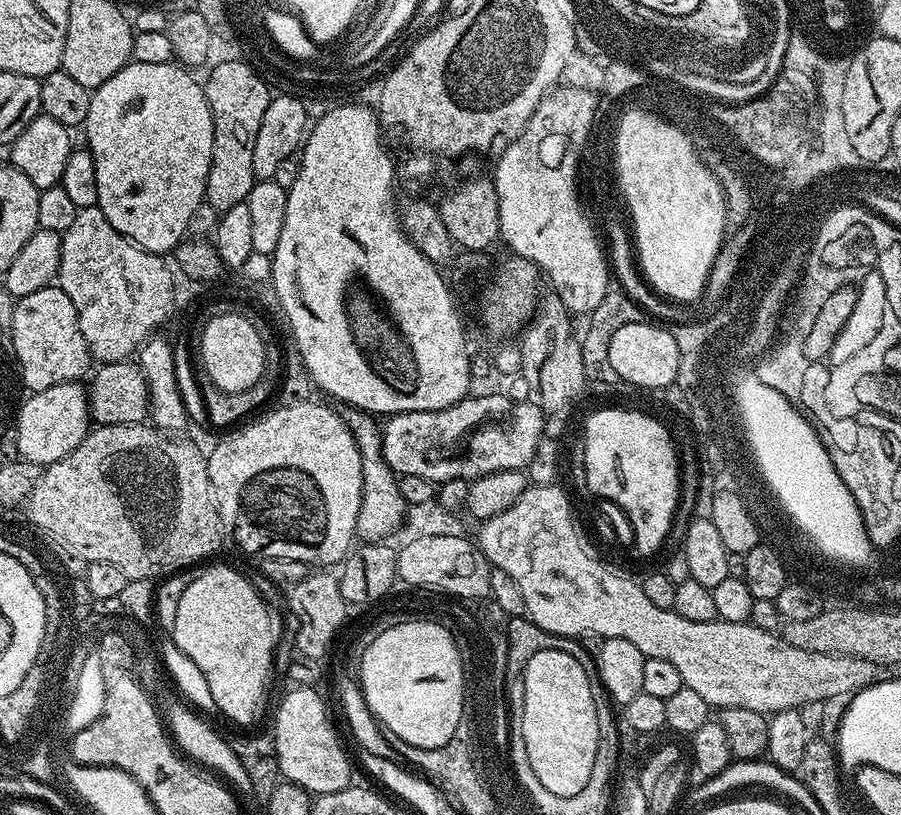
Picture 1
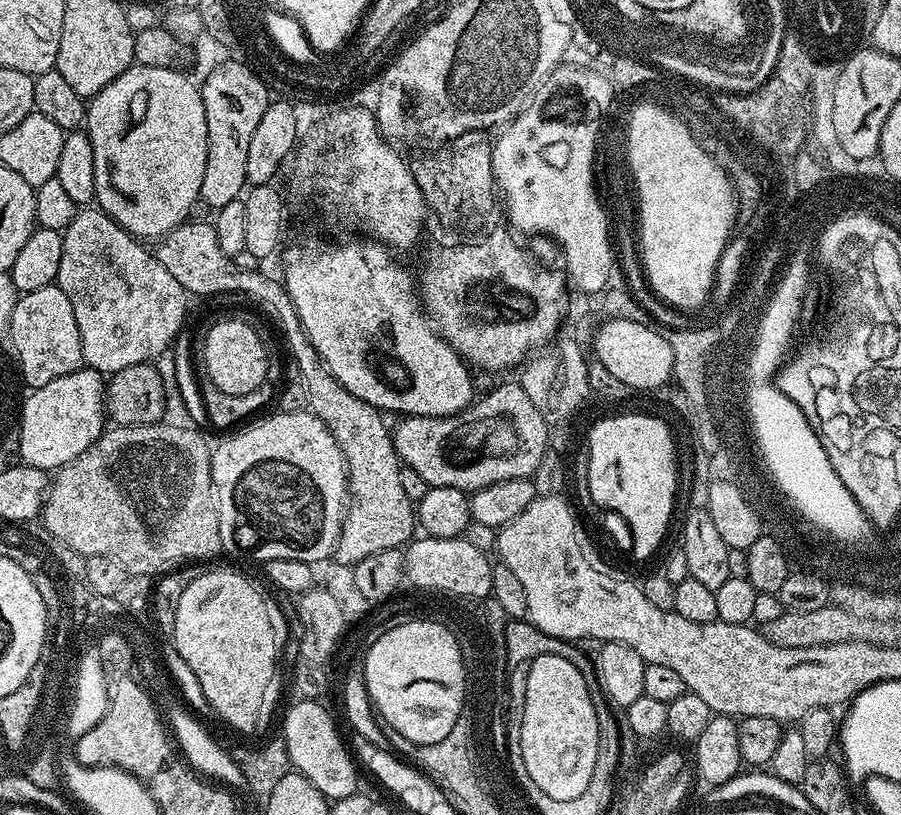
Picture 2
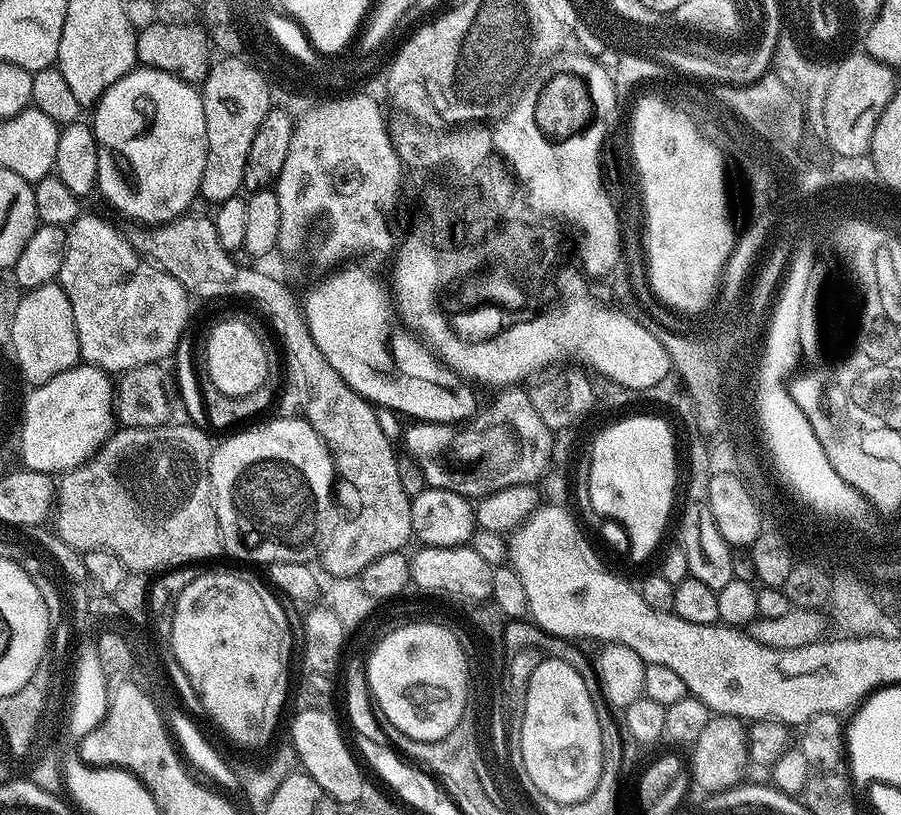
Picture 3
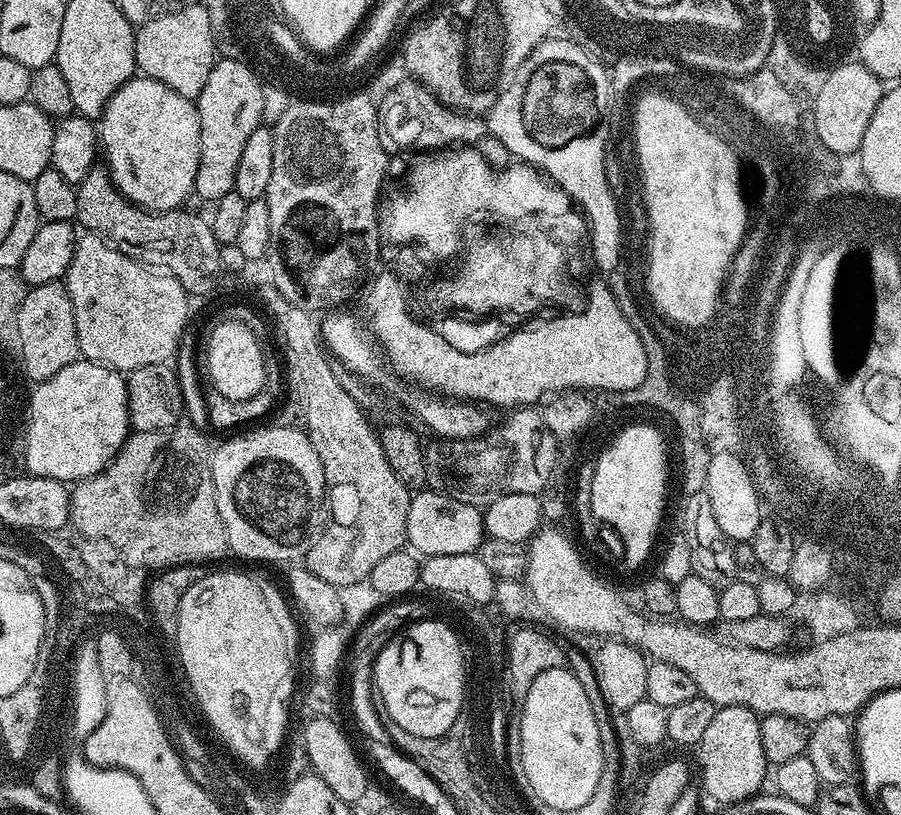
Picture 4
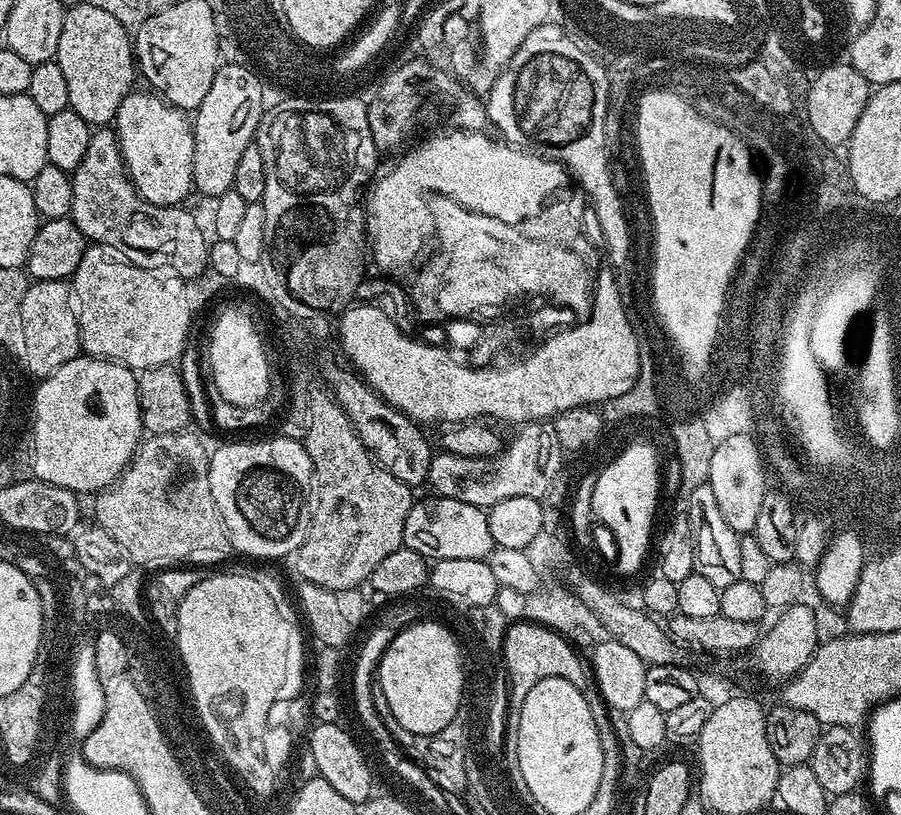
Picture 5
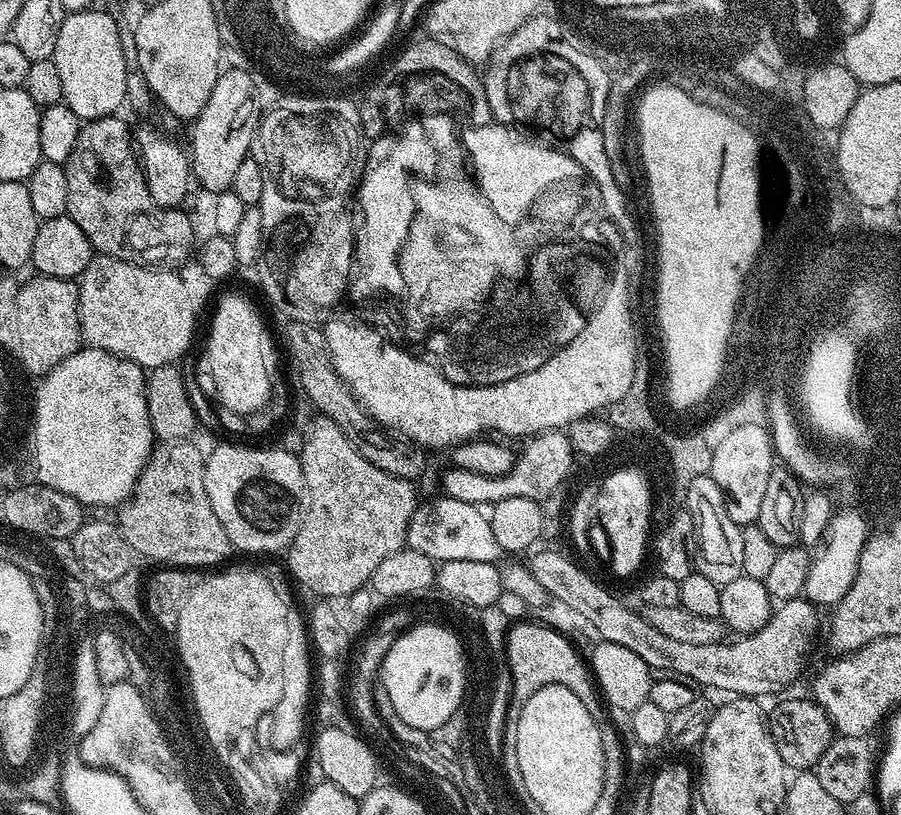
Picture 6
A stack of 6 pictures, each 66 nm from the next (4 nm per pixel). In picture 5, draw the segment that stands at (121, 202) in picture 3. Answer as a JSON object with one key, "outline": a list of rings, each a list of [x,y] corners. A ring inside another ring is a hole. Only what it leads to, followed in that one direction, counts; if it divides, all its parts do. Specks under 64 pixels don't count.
{"outline":[[[133,90],[118,106],[114,121],[116,140],[120,144],[120,157],[128,168],[133,186],[155,204],[179,205],[193,191],[194,134],[192,120],[181,109],[168,103],[155,91]]]}

